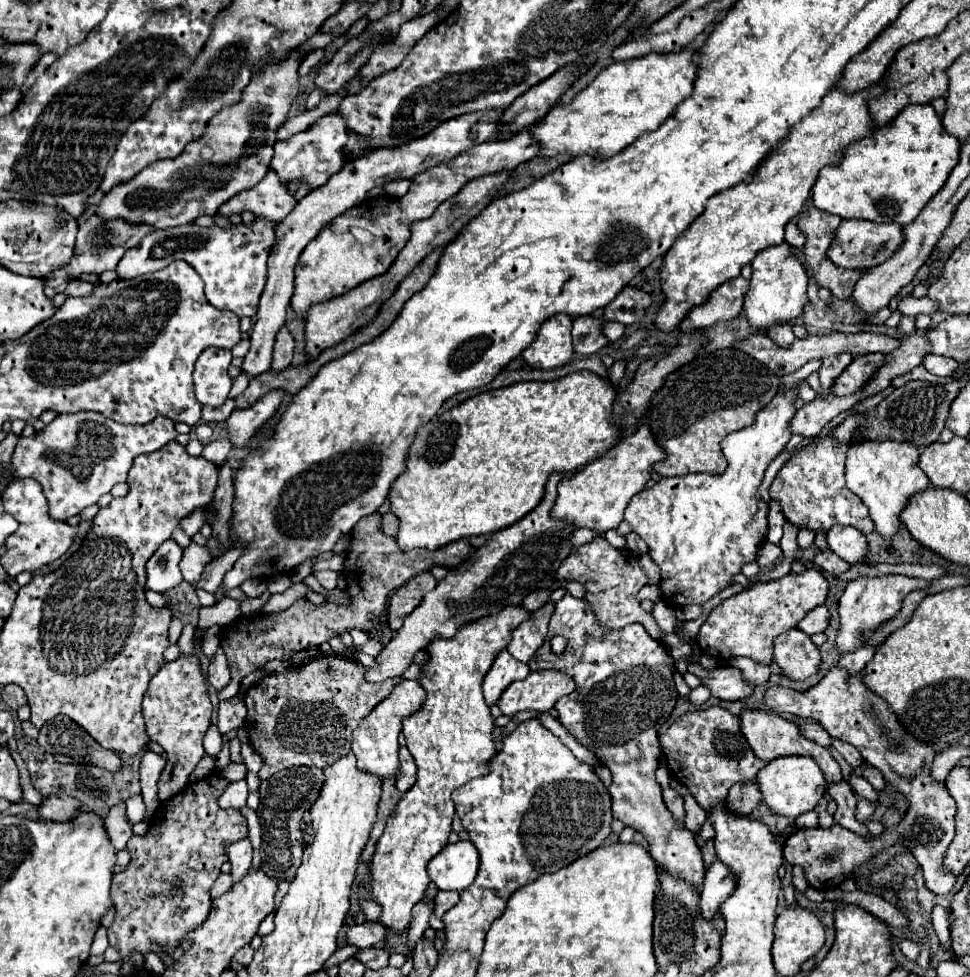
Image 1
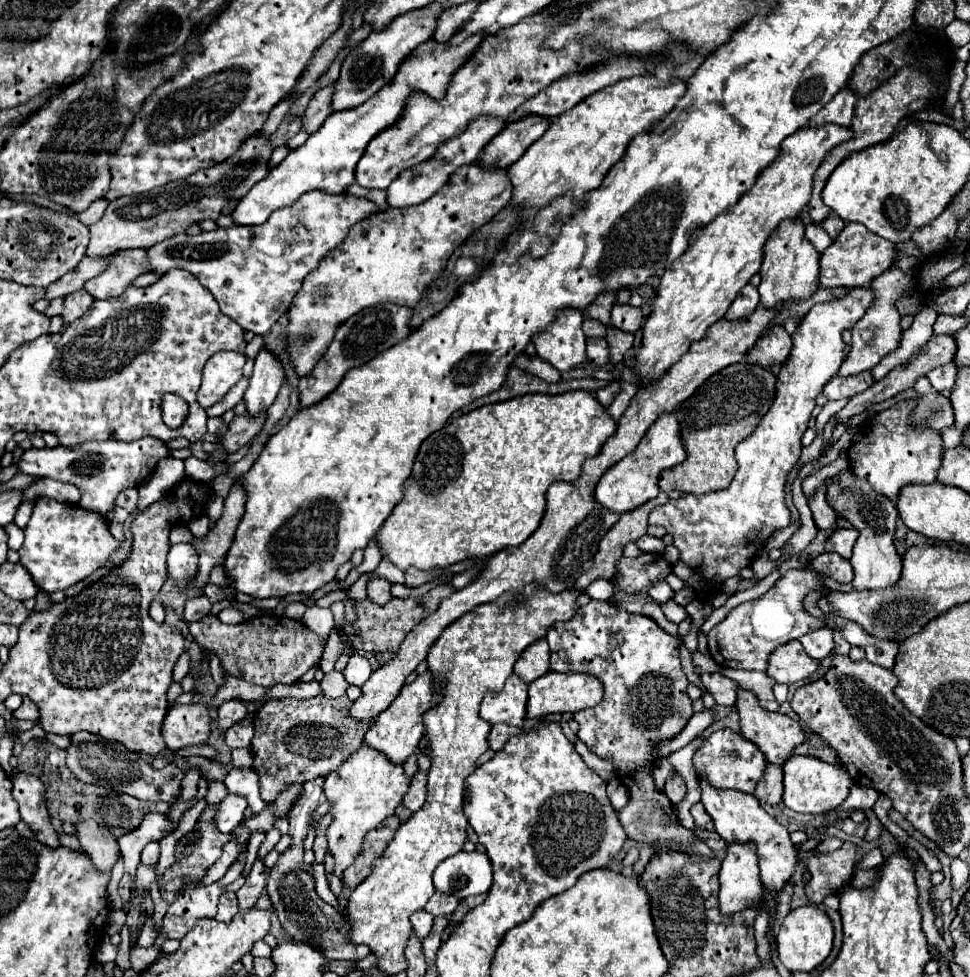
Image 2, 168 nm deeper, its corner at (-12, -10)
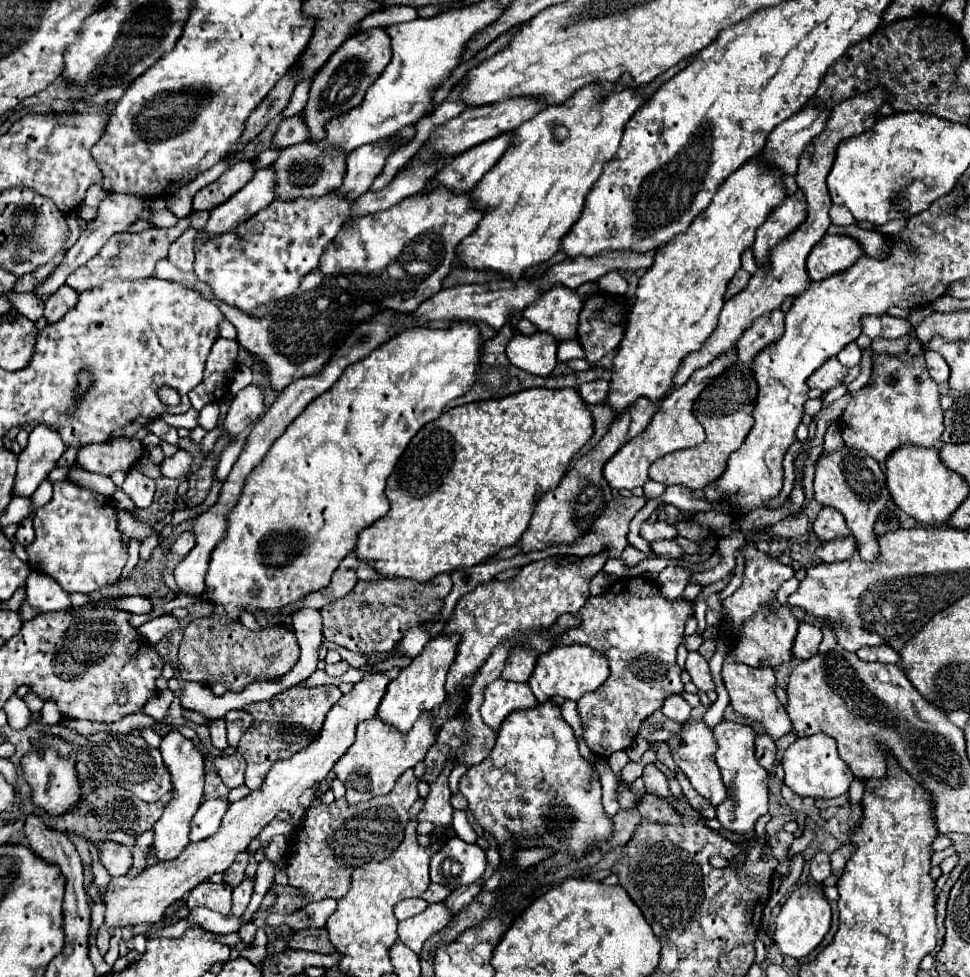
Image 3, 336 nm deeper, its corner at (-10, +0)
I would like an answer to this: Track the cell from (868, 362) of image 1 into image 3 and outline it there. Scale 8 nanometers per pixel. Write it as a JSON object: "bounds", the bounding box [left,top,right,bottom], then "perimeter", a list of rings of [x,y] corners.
{"bounds":[806,358,848,392],"perimeter":[[[830,358],[826,364],[822,364],[822,368],[818,368],[818,372],[812,372],[810,380],[806,382],[808,382],[808,388],[818,388],[822,392],[828,392],[834,386],[838,386],[846,374],[848,374],[848,368],[842,366],[838,358]]]}

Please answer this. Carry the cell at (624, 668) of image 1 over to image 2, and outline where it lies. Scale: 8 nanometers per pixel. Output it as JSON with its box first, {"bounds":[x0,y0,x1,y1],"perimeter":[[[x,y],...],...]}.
{"bounds":[546,600,698,852],"perimeter":[[[590,600],[586,606],[578,608],[568,622],[556,622],[550,626],[546,640],[550,644],[550,672],[582,672],[592,674],[604,686],[604,698],[594,708],[574,712],[574,720],[580,724],[578,738],[600,758],[610,758],[614,762],[614,772],[626,786],[630,800],[618,812],[618,818],[628,834],[636,842],[654,844],[656,850],[668,848],[678,852],[688,852],[688,848],[698,840],[694,830],[684,828],[674,812],[672,802],[664,792],[658,792],[652,776],[652,766],[656,760],[656,746],[670,738],[676,738],[684,724],[690,720],[692,700],[686,694],[686,674],[682,672],[678,658],[678,640],[662,630],[654,620],[618,610],[602,600]]]}

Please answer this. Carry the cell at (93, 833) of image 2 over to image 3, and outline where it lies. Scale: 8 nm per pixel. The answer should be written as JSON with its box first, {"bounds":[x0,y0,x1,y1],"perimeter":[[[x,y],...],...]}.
{"bounds":[100,842,132,876],"perimeter":[[[106,842],[106,844],[102,844],[100,862],[106,866],[110,876],[126,876],[128,870],[132,868],[132,854],[122,844]]]}

